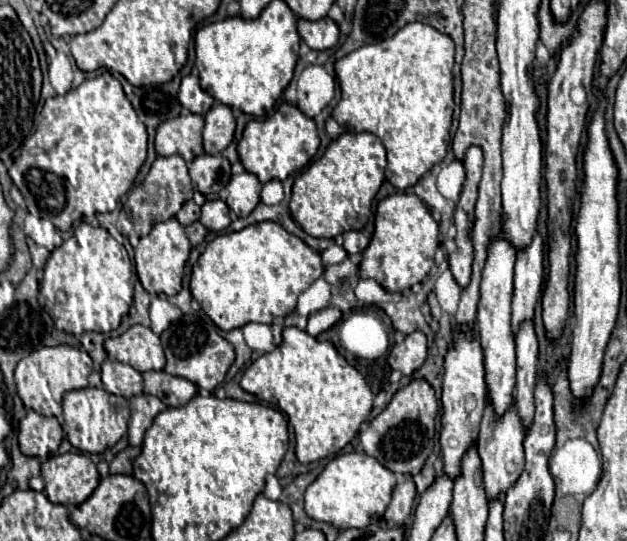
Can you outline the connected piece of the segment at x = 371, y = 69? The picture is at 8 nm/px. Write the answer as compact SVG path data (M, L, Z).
M410 23L394 37L370 47L360 47L348 53L346 57L338 59L334 65L342 97L332 111L332 117L340 127L352 133L368 131L382 141L388 153L386 179L400 191L414 187L426 171L430 171L436 163L440 163L446 157L454 111L452 65L454 65L452 39L424 23Z

